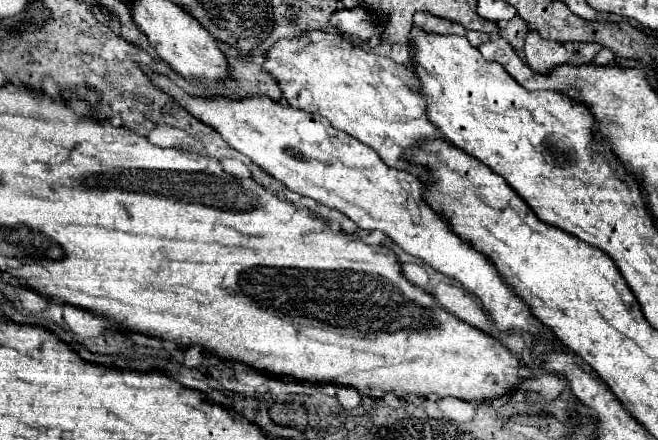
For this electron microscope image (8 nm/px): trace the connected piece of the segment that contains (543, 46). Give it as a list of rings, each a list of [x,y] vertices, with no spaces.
[[[529,31],[525,39],[527,65],[539,73],[557,65],[587,65],[599,51],[599,43],[555,43],[543,39],[537,31]]]

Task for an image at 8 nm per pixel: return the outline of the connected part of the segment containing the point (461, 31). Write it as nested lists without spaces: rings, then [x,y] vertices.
[[[423,11],[415,13],[415,25],[419,25],[421,29],[425,29],[429,33],[453,33],[453,35],[465,35],[467,33],[467,29],[463,25],[435,17],[431,13],[423,13]]]

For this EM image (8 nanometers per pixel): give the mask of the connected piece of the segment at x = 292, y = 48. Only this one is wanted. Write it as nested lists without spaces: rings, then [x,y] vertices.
[[[309,31],[307,35],[301,37],[287,37],[287,39],[283,37],[281,41],[277,41],[265,53],[263,71],[277,81],[283,99],[291,107],[323,115],[335,129],[345,131],[347,135],[355,137],[363,145],[375,149],[389,167],[409,171],[419,179],[425,177],[425,169],[407,163],[403,155],[409,147],[415,147],[417,141],[427,137],[437,139],[441,137],[441,133],[439,129],[435,129],[435,125],[431,125],[425,111],[425,97],[413,89],[419,81],[415,79],[415,73],[407,65],[399,65],[389,57],[381,57],[371,51],[365,51],[359,45],[355,45],[349,37],[337,33],[325,33],[325,31]]]

